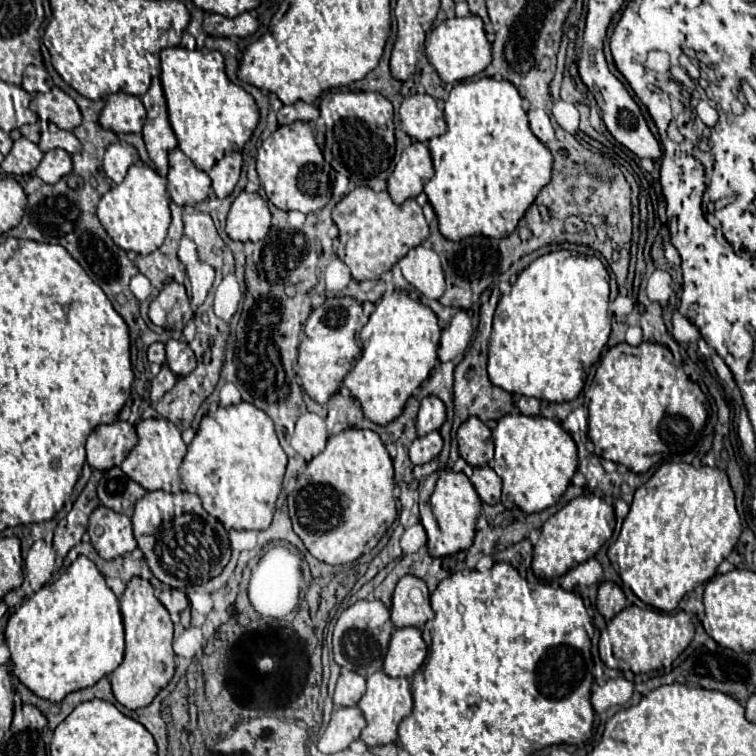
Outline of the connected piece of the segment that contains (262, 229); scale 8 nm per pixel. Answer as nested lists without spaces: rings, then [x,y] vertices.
[[[242,191],[228,213],[226,233],[234,241],[260,241],[270,229],[268,203],[258,193]]]

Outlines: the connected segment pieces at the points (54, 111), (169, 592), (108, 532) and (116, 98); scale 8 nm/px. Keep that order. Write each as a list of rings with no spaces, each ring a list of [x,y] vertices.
[[[58,87],[51,88],[46,93],[38,93],[30,102],[29,108],[37,112],[40,137],[44,123],[56,123],[64,131],[72,131],[80,125],[82,115],[72,97],[68,97]]]
[[[166,589],[166,591],[160,593],[158,599],[160,599],[160,603],[168,609],[168,613],[170,613],[174,625],[178,625],[176,629],[182,629],[182,625],[178,623],[178,615],[180,615],[180,611],[184,611],[184,609],[188,607],[186,593],[180,591],[180,589]]]
[[[104,505],[92,511],[88,535],[102,559],[116,559],[136,549],[130,519],[124,513],[116,513]]]
[[[112,93],[100,113],[100,125],[114,133],[140,133],[146,121],[146,109],[140,97]]]

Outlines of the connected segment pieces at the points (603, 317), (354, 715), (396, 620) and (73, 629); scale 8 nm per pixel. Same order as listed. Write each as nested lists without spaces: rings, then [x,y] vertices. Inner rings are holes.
[[[552,251],[530,263],[512,285],[508,295],[502,295],[496,313],[488,347],[488,375],[494,385],[512,393],[536,397],[548,403],[564,403],[578,397],[584,387],[586,369],[592,367],[608,341],[608,271],[594,255],[574,255],[570,251]]]
[[[342,707],[332,713],[332,719],[318,741],[322,753],[336,753],[346,749],[352,741],[358,739],[360,731],[366,727],[364,715],[358,707]]]
[[[404,575],[394,589],[392,595],[392,609],[390,609],[390,617],[396,629],[402,627],[416,627],[416,629],[424,629],[426,621],[434,617],[432,609],[430,609],[430,601],[428,601],[428,589],[426,583],[414,575]],[[412,589],[420,589],[424,595],[424,601],[420,605],[416,605],[410,599],[410,591]]]
[[[80,555],[58,581],[26,597],[4,629],[12,673],[32,693],[52,703],[68,693],[92,687],[124,659],[124,625],[120,605],[96,565]]]

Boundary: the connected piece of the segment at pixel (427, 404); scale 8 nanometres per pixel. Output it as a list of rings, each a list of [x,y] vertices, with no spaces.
[[[430,395],[422,399],[420,411],[418,411],[418,419],[416,419],[416,429],[418,435],[426,435],[430,431],[436,431],[442,427],[446,419],[446,405],[442,399]]]

